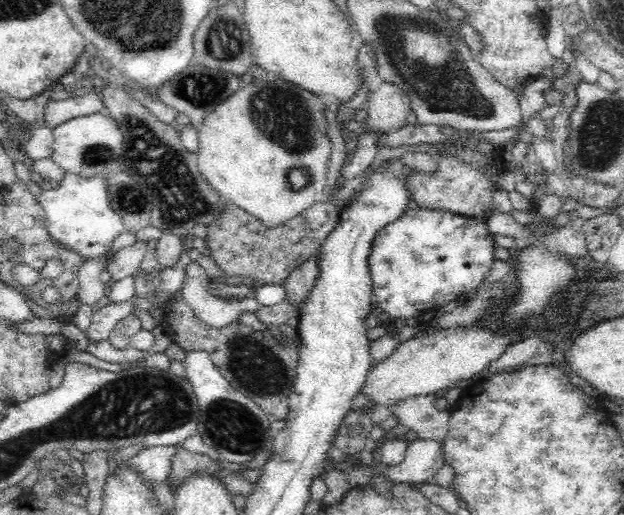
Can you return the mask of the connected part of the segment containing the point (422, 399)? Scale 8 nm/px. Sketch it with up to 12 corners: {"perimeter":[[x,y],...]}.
{"perimeter":[[409,396],[390,406],[397,423],[417,439],[441,444],[448,409],[436,396]]}

